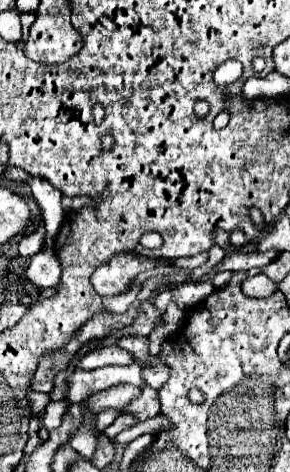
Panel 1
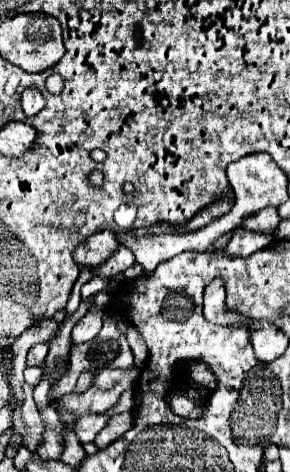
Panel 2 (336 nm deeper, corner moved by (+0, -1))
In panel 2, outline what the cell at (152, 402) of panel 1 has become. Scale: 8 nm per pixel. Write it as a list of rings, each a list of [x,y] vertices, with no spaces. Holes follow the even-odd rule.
[[[122,412],[122,414],[112,416],[112,418],[108,420],[106,428],[96,436],[94,444],[96,444],[98,448],[106,448],[106,446],[110,446],[114,440],[118,440],[120,436],[124,436],[126,430],[132,428],[132,424],[134,424],[134,416],[132,416],[132,412]]]

